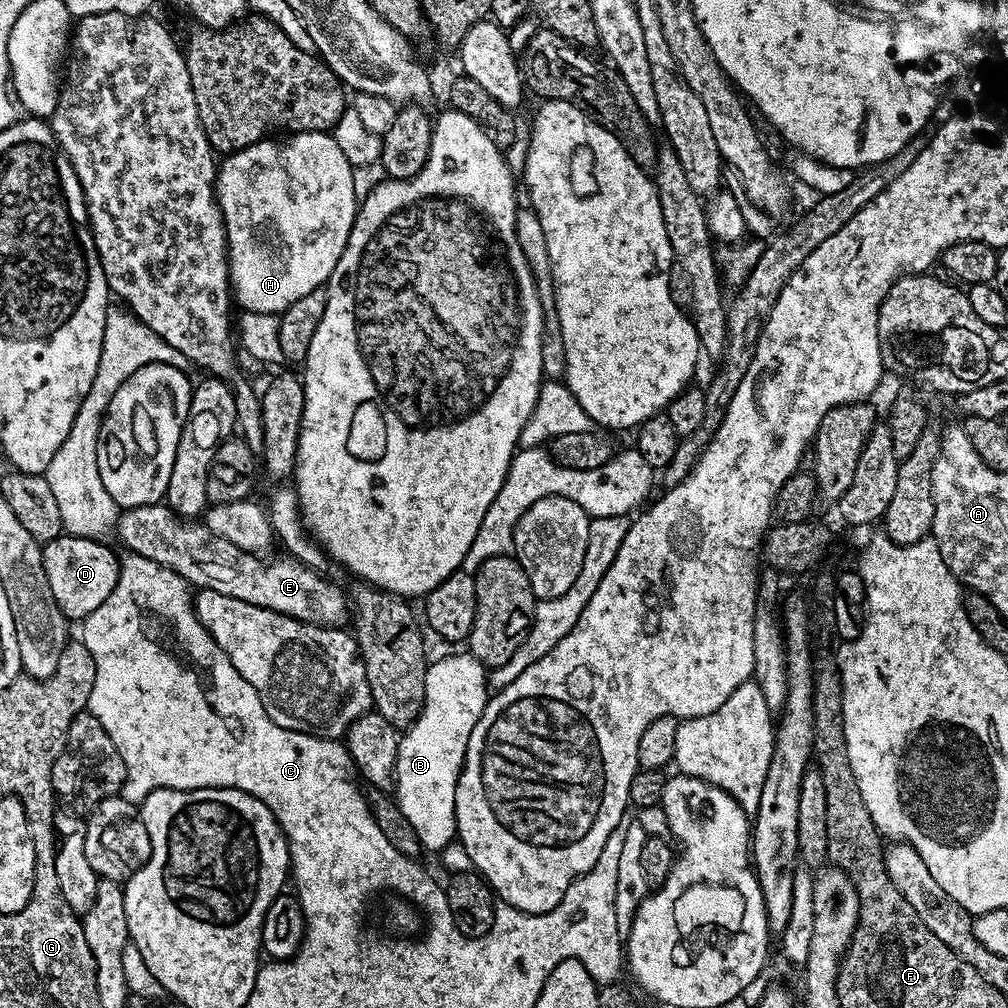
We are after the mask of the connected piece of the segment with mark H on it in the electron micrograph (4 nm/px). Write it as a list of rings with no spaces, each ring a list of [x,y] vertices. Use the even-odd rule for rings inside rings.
[[[297,132],[287,138],[269,138],[260,140],[245,148],[238,148],[235,152],[225,155],[216,174],[216,203],[224,216],[224,233],[228,239],[228,278],[234,300],[246,312],[285,312],[291,304],[298,302],[298,298],[306,298],[316,288],[325,287],[334,270],[338,266],[338,258],[342,258],[342,250],[350,238],[352,223],[356,217],[358,201],[354,192],[354,178],[352,177],[352,163],[338,150],[338,142],[328,132]]]

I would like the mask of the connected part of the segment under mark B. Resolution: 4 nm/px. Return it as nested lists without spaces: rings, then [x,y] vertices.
[[[469,652],[429,663],[424,708],[399,739],[394,794],[425,851],[440,852],[455,839],[457,778],[470,734],[490,699],[487,673],[484,664]]]

